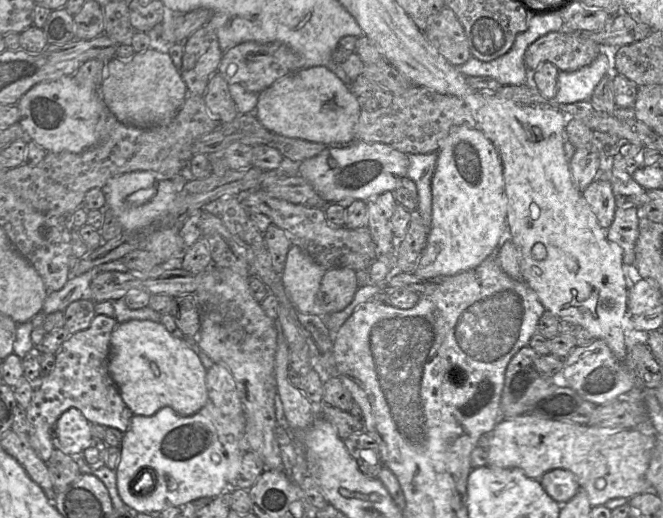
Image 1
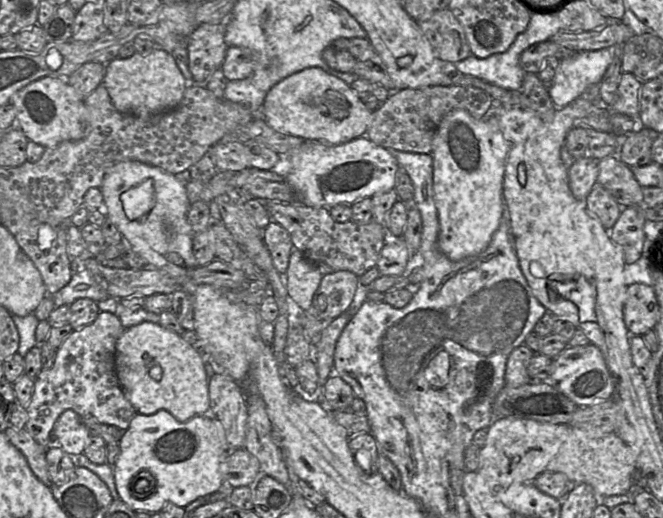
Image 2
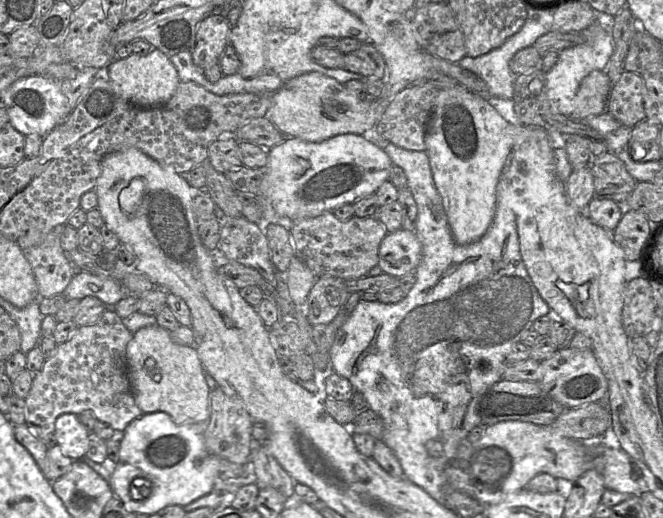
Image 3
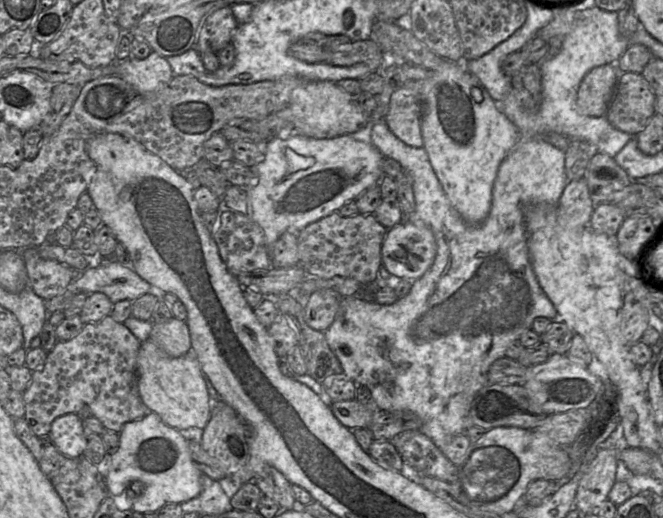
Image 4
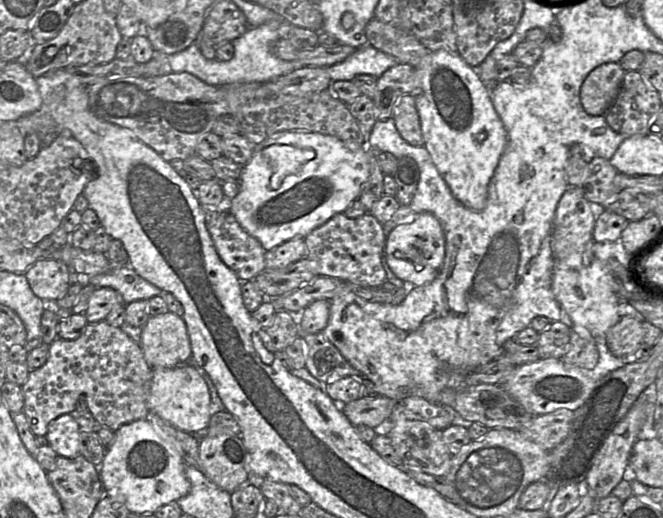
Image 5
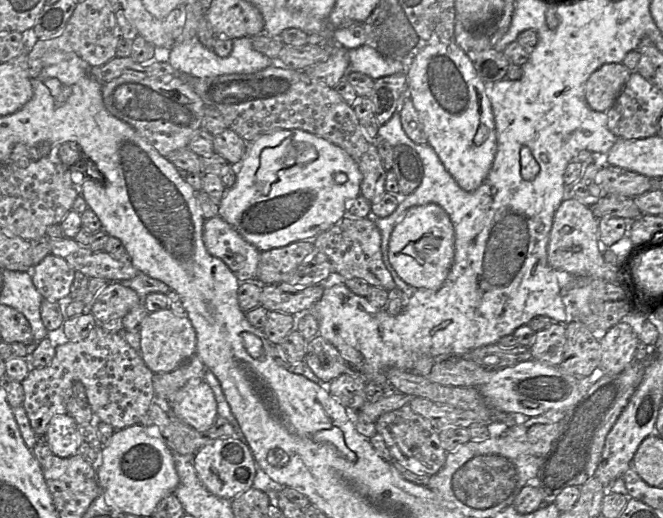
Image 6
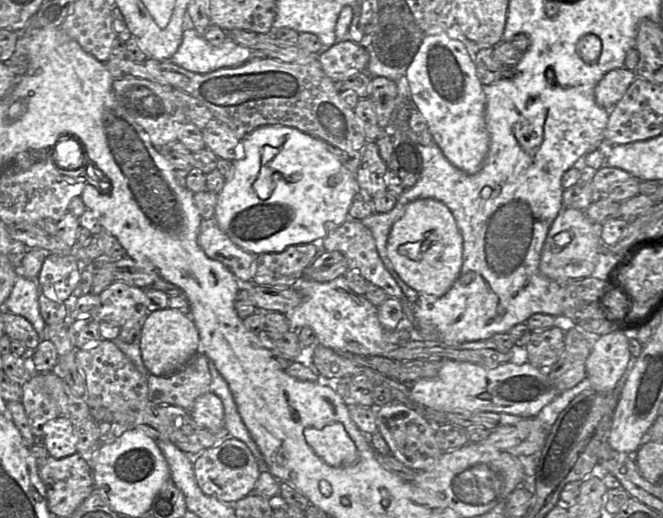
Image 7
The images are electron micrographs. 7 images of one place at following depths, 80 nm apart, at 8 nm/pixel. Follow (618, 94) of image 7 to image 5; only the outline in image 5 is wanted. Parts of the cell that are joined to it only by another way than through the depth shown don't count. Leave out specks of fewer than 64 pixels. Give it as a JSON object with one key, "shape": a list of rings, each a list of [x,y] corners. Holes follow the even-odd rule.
{"shape":[[[608,62],[594,68],[580,89],[580,100],[591,116],[605,115],[621,87],[626,71],[619,63]]]}

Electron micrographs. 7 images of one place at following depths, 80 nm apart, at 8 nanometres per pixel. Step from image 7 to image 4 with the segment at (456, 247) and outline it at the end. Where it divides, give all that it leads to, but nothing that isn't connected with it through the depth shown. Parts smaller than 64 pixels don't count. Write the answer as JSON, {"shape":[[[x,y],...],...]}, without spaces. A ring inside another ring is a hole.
{"shape":[[[404,220],[388,229],[381,248],[382,265],[401,279],[419,279],[437,253],[433,232],[422,222]]]}

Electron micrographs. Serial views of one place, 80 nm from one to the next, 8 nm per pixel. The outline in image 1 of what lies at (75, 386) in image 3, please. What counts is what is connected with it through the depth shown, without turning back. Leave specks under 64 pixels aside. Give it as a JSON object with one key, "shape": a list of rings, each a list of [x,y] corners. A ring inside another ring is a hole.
{"shape":[[[97,315],[90,326],[76,332],[62,344],[55,354],[53,371],[35,382],[35,390],[29,406],[28,441],[36,454],[47,462],[53,452],[53,430],[57,419],[69,408],[77,408],[90,423],[116,428],[122,433],[129,427],[133,413],[122,400],[108,371],[110,338],[119,323],[115,318]]]}

